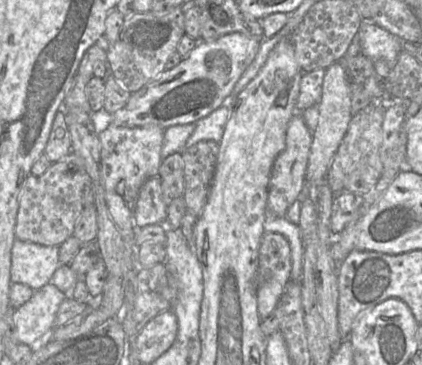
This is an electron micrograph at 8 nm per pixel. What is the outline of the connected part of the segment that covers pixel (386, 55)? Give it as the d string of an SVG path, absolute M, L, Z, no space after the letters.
M362 19L358 37L361 54L373 62L384 61L390 69L394 68L398 55L402 50L402 40L373 21Z

